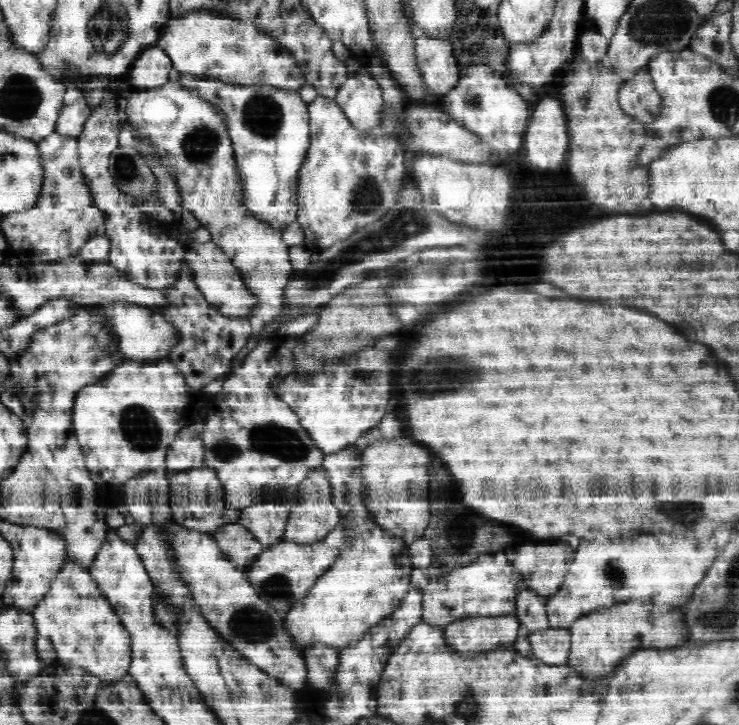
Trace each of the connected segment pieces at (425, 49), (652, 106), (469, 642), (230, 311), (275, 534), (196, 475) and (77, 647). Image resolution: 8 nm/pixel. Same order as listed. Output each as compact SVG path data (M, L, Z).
M419 32L415 40L418 64L426 84L434 94L443 96L458 82L458 59L454 57L451 42L436 39Z
M648 65L638 68L628 80L623 80L618 98L621 109L634 121L648 124L654 120L659 110L659 97L655 96Z
M516 615L474 616L445 626L449 644L458 652L474 653L496 645L510 645L522 632Z
M192 242L185 244L185 256L195 270L198 288L205 294L205 299L218 307L224 316L240 316L250 318L260 307L260 296L245 283L241 269L230 260L222 248L210 242Z
M284 506L244 508L238 512L240 512L238 523L245 526L266 547L282 541L290 508Z
M202 466L194 468L194 470L186 470L186 472L166 472L166 470L164 472L166 474L168 508L170 508L173 521L208 534L216 533L220 530L220 526L236 522L236 518L232 520L232 518L224 516L227 509L222 483L219 482L214 469Z
M65 564L52 588L31 612L40 634L56 650L58 660L76 664L102 680L120 680L128 674L131 641L112 605L102 594L86 568Z

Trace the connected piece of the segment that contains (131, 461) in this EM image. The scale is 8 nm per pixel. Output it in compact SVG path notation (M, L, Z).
M168 360L122 362L98 384L86 386L78 394L78 404L74 404L73 428L82 440L92 480L98 486L120 486L140 474L164 468L168 446L178 430L200 416L201 410L196 410L200 396Z

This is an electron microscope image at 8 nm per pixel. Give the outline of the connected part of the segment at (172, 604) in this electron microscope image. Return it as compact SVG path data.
M156 582L152 584L150 604L154 623L158 623L167 634L179 641L181 628L185 624L184 607L178 605L177 601L173 600L173 597L170 597Z

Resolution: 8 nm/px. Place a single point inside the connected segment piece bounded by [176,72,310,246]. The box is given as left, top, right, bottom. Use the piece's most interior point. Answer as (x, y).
(269, 126)

